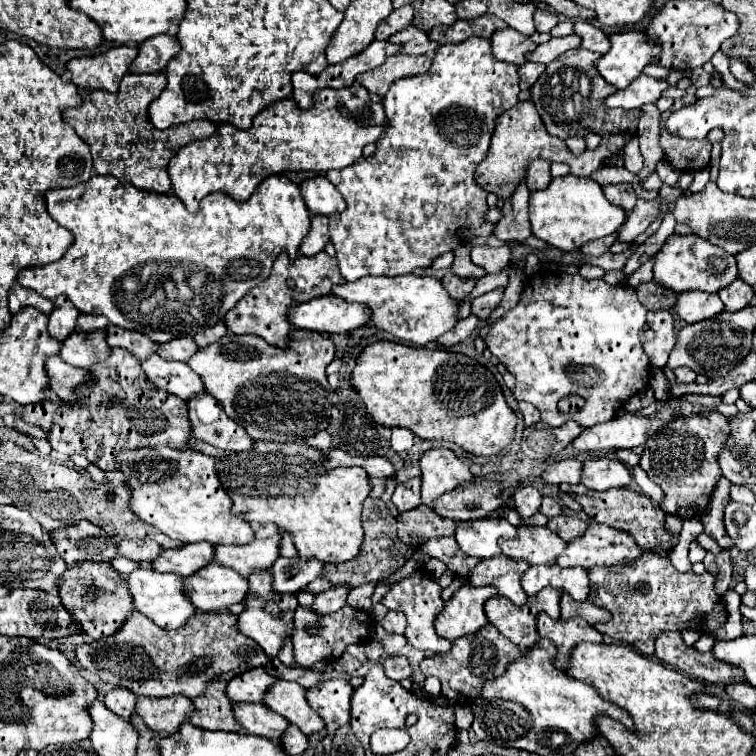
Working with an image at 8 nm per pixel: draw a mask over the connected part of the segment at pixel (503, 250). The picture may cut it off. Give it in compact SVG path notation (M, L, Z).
M474 247L472 249L472 261L482 267L486 273L498 273L504 271L510 261L512 253L510 247Z

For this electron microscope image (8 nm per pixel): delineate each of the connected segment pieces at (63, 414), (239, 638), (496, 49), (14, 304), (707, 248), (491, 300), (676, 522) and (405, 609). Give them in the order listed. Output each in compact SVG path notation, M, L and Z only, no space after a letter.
M114 347L108 363L100 363L90 369L90 383L82 385L78 393L80 393L80 401L60 407L58 413L54 415L54 425L48 431L48 441L54 451L66 453L66 455L80 453L102 471L114 471L116 457L124 449L170 445L172 449L194 451L190 449L190 439L194 435L190 433L190 421L186 417L186 401L182 401L180 397L174 397L172 393L166 393L164 389L154 389L154 385L146 381L140 367L140 359L136 359L134 353Z
M134 611L118 633L108 639L76 647L80 665L96 673L114 687L126 687L134 695L200 697L212 681L230 681L254 667L266 667L266 653L256 641L238 633L236 615L232 613L196 613L184 627L166 631L148 617Z
M510 27L498 29L498 33L494 33L490 41L492 41L492 53L496 59L516 63L516 65L524 65L526 53L532 53L536 49L536 43L530 41L530 37Z
M14 283L14 287L10 289L10 297L8 297L8 307L10 307L10 313L20 313L24 307L36 307L38 311L42 311L44 315L50 315L50 309L54 309L52 301L44 299L44 297L38 297L38 293L34 293L32 289L26 289L18 283Z
M694 233L670 235L654 261L654 281L666 285L668 289L674 289L674 293L694 291L694 289L718 293L718 289L724 289L734 279L738 279L736 257Z
M498 287L494 291L488 291L488 293L480 295L480 297L476 297L472 301L472 313L476 317L480 317L480 321L486 321L490 317L490 313L498 307L502 295L504 295L504 287Z
M666 515L664 529L670 533L670 537L676 539L680 535L680 531L682 531L682 519L680 517L674 517L674 515Z
M418 569L416 573L412 573L410 577L394 583L390 587L390 591L386 593L386 597L382 599L382 603L388 607L388 609L396 609L396 611L402 611L408 619L408 625L406 625L406 639L410 645L418 647L418 649L424 649L424 651L434 651L434 653L448 653L452 649L452 641L448 639L442 639L438 637L436 629L434 629L434 621L436 621L436 615L440 613L442 609L442 599L440 599L440 593L442 593L442 587L430 577L428 571L424 569Z

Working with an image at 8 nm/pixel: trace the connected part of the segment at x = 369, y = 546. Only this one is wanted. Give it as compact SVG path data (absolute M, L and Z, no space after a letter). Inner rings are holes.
M368 497L364 501L366 509L362 511L362 527L364 527L364 543L362 543L362 549L360 553L346 561L346 563L340 563L340 565L324 565L324 571L326 571L326 579L332 581L332 585L352 585L352 587L358 587L358 585L364 585L364 583L370 583L370 581L382 581L382 579L388 579L392 573L396 573L400 567L402 567L402 547L404 543L400 541L400 537L396 535L396 517L388 511L386 503L382 499L372 499ZM346 565L350 565L350 573L342 573L342 569L346 569Z

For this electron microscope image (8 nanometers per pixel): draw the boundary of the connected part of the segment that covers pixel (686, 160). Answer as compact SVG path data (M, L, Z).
M666 131L660 133L660 147L666 159L680 171L704 169L710 163L712 143L708 139L682 139Z

